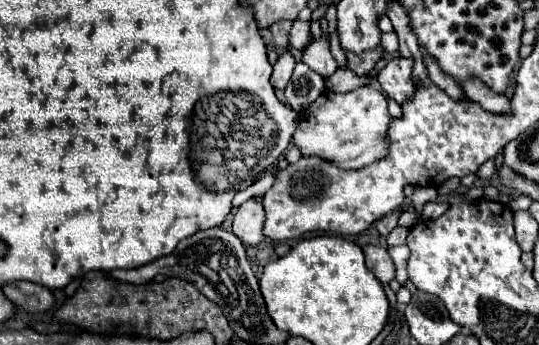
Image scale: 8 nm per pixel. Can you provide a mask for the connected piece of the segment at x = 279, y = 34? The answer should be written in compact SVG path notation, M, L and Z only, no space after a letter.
M282 20L282 22L276 22L274 26L270 26L270 30L272 30L272 34L274 34L274 44L276 44L276 48L280 48L280 50L288 50L288 48L290 48L290 44L288 44L290 26L292 26L290 20Z

